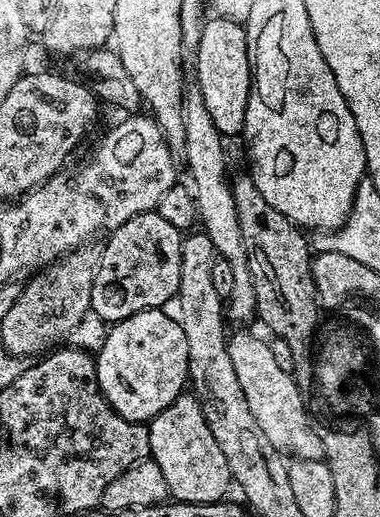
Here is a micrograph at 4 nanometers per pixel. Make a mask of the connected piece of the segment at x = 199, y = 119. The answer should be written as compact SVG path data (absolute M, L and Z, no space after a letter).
M197 81L186 84L186 91L182 95L184 109L184 158L186 167L190 170L189 186L194 193L194 200L198 206L198 223L201 230L212 241L217 258L228 261L232 265L232 293L228 300L228 315L238 322L246 322L256 315L256 293L254 282L248 269L244 237L240 237L240 217L236 217L236 201L232 197L230 188L231 176L226 175L226 147L224 137L212 125L212 116L204 105L204 93L200 93Z

